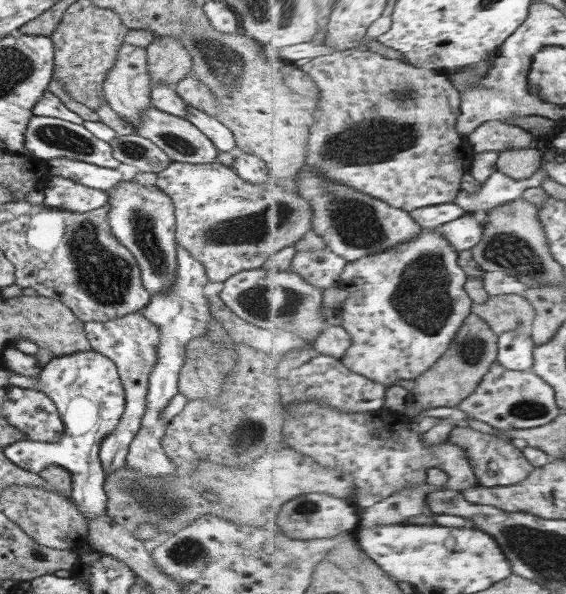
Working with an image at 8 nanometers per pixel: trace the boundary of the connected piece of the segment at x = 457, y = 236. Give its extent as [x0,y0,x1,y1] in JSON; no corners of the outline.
[437,213,486,253]

